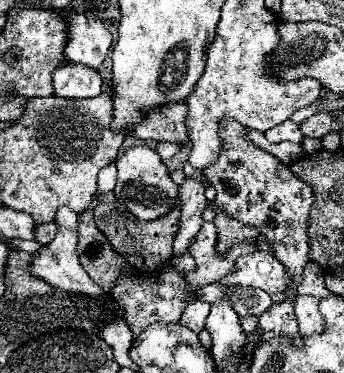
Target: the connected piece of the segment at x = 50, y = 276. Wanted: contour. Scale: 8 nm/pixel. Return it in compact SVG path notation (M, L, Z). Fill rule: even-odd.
M61 208L57 212L57 224L59 224L59 232L57 232L55 240L51 244L39 248L33 254L33 262L29 264L31 274L45 280L47 284L51 284L57 290L75 292L81 296L91 296L97 302L103 300L103 304L107 304L107 300L111 300L111 296L107 292L103 292L101 286L97 286L93 280L89 280L87 272L81 268L79 258L77 258L77 250L75 250L75 246L77 246L77 214L69 212L69 208Z

